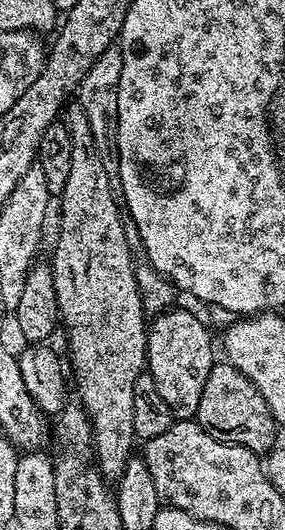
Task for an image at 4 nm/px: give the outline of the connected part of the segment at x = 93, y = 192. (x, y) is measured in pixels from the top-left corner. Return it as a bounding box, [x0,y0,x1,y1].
[49,101,149,481]

